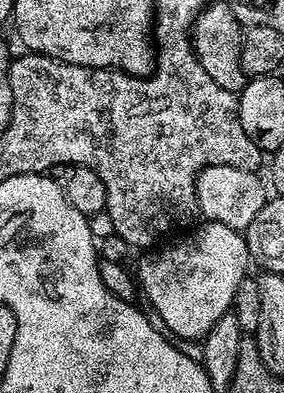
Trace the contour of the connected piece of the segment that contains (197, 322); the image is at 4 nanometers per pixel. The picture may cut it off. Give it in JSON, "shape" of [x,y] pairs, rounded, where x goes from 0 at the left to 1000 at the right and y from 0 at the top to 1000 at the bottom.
{"shape":[[[746,565],[711,573],[651,595],[669,601],[500,649],[511,654],[482,692],[475,682],[504,753],[525,761],[585,840],[637,865],[704,868],[725,855],[743,830],[817,786],[842,718],[866,712],[873,692],[863,690],[884,682],[870,616],[838,583]]]}

